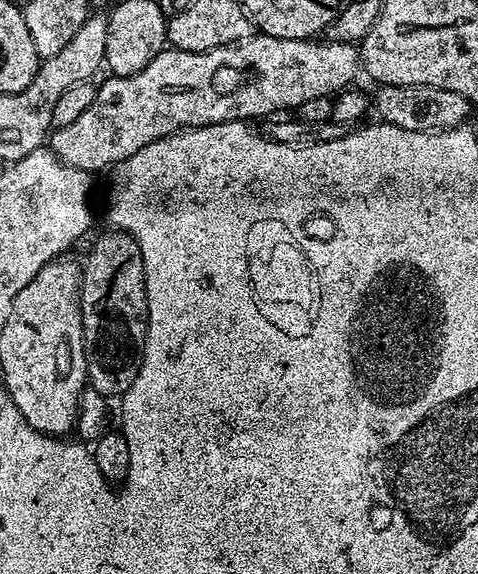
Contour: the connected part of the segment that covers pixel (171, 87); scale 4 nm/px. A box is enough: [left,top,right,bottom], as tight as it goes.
[49,34,361,174]

